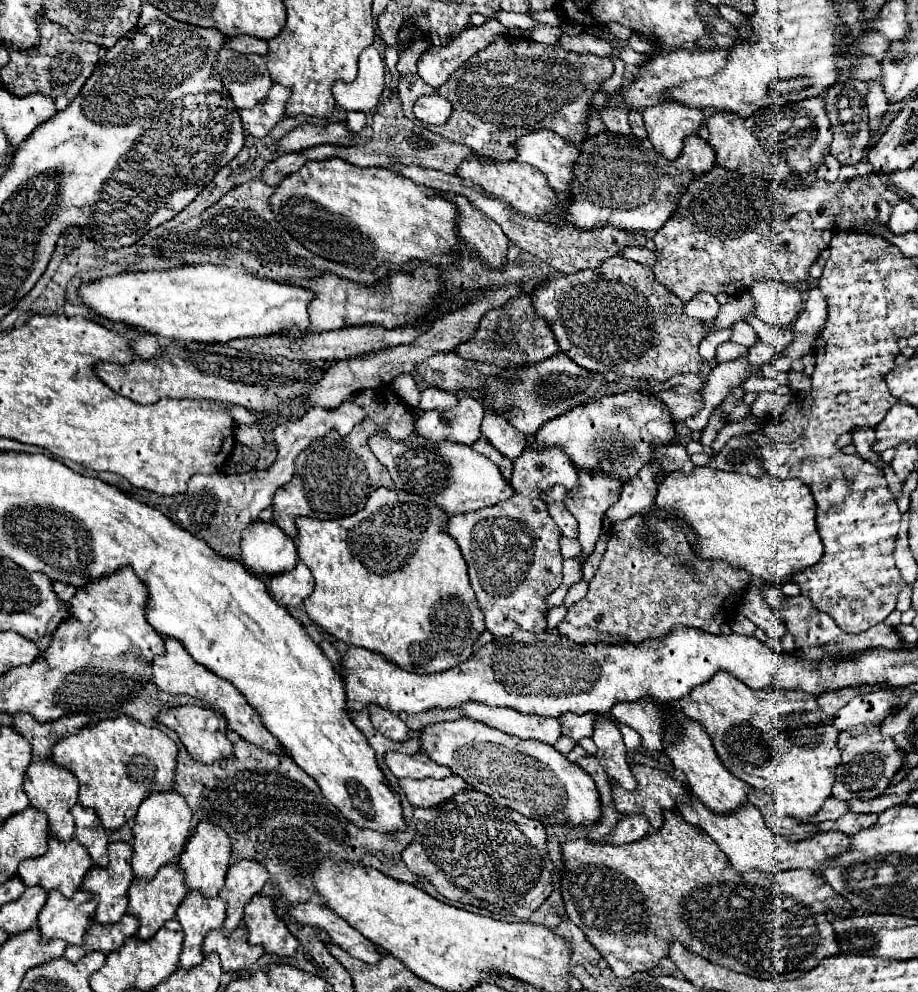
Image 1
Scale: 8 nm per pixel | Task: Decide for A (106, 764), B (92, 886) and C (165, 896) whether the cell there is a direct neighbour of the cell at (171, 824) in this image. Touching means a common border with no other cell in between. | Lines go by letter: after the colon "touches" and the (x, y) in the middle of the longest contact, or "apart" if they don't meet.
A: touches (145, 798)
B: touches (131, 859)
C: touches (156, 872)

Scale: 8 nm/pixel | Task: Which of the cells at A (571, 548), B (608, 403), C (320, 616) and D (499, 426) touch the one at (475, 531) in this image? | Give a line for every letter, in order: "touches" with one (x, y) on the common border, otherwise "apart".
A: touches (560, 547)
B: touches (561, 448)
C: touches (467, 572)
D: touches (522, 452)

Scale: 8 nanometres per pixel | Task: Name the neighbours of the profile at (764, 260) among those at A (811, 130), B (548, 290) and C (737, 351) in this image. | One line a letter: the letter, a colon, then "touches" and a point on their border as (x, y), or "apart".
A: touches (742, 174)
B: touches (666, 286)
C: apart

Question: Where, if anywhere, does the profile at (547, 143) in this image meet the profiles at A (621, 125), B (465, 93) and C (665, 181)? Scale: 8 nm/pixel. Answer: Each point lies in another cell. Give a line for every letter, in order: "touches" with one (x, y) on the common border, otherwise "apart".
A: apart
B: touches (540, 130)
C: touches (573, 171)

